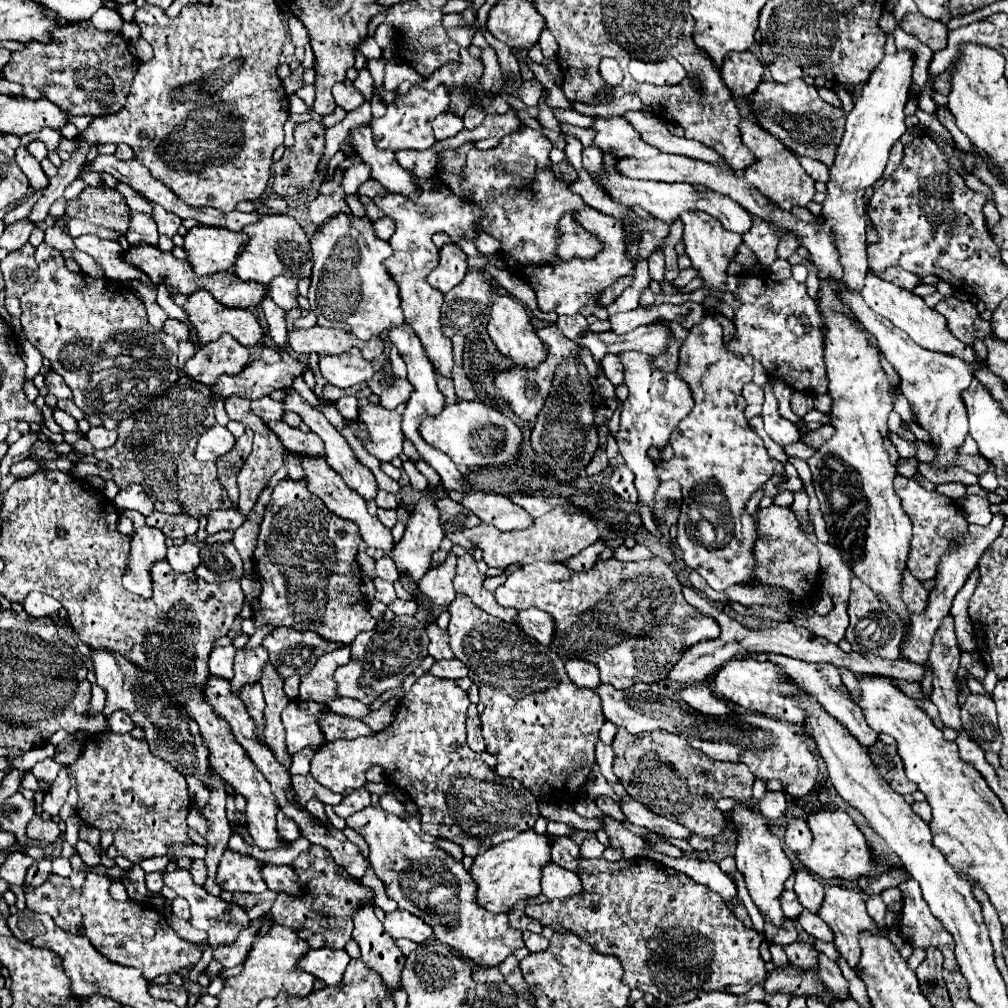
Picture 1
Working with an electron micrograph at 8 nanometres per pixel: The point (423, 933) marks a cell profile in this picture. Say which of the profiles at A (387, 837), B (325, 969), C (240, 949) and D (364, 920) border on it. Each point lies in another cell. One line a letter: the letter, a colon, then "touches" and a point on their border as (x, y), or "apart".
A: touches (419, 917)
B: apart
C: apart
D: touches (386, 931)

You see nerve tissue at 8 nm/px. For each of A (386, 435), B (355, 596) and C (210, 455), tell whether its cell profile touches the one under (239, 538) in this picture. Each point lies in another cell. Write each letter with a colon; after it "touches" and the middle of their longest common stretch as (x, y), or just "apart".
A: apart
B: touches (258, 531)
C: apart

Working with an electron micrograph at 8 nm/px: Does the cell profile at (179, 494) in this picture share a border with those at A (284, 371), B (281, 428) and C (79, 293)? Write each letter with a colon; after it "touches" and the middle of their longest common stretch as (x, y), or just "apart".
A: touches (211, 392)
B: apart
C: touches (152, 401)

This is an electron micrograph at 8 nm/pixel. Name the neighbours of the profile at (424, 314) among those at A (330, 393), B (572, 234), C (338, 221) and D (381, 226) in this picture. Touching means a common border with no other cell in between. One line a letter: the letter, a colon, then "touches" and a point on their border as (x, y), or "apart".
A: apart
B: touches (583, 229)
C: touches (394, 279)
D: touches (395, 225)

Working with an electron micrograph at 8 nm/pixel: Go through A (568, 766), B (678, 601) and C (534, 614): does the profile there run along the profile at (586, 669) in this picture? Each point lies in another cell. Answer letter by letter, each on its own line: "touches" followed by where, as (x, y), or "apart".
A: touches (573, 680)
B: touches (591, 663)
C: apart

